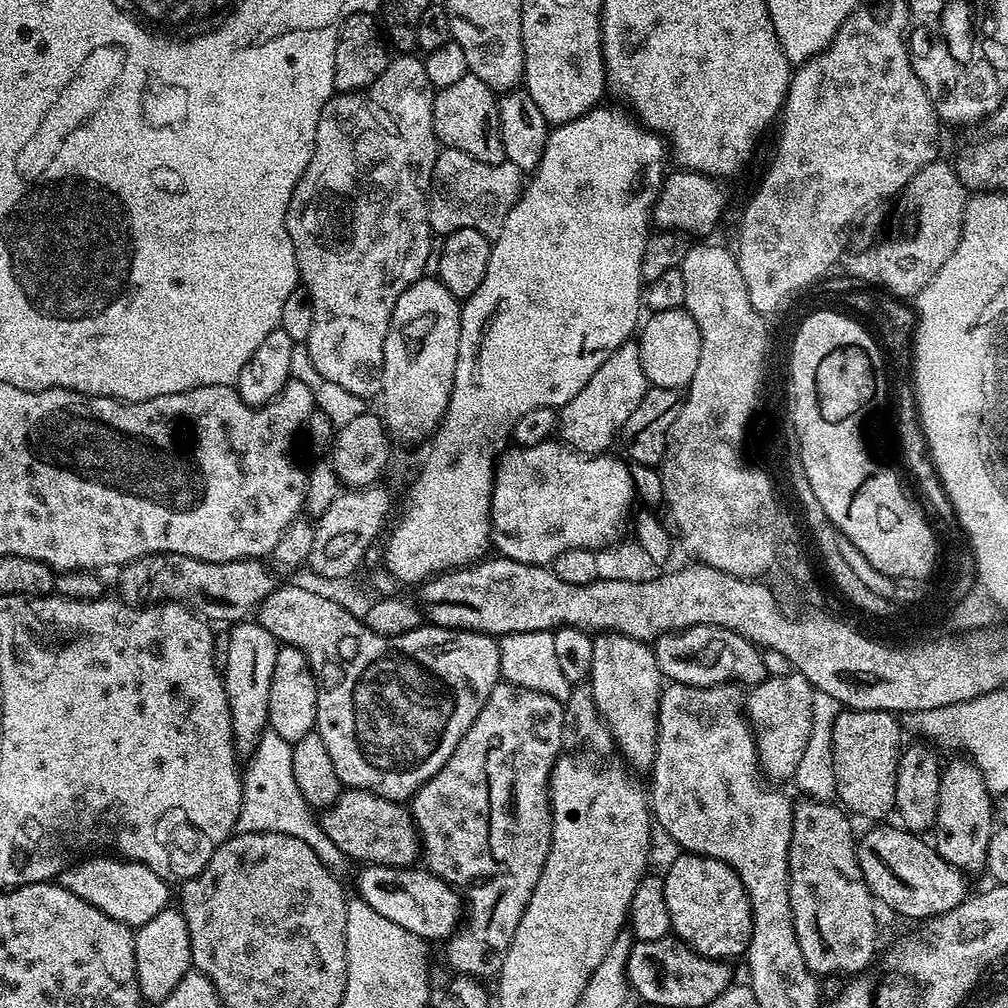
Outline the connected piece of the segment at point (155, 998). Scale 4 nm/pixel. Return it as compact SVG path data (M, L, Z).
M169 906L154 914L150 922L135 929L134 935L134 962L141 997L147 1003L149 1000L152 1006L159 1006L166 998L170 998L174 986L178 986L178 982L182 982L182 978L192 968L190 930L186 926L186 918L179 907Z

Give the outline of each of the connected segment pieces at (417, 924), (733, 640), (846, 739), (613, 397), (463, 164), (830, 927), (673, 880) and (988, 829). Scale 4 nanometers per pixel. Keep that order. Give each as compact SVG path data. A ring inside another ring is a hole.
M366 864L356 876L355 895L370 906L370 910L390 918L390 922L410 930L425 942L447 941L462 920L462 897L452 885L437 878L423 866L391 868L385 864Z
M717 624L690 626L680 632L667 632L654 641L658 670L665 681L695 688L709 688L735 682L740 686L761 684L770 668L764 665L761 649L742 634Z
M842 710L837 714L833 726L833 766L834 782L836 783L835 799L853 817L861 816L868 822L884 822L891 817L895 806L895 779L898 776L898 764L902 751L900 744L900 724L890 712L874 710Z
M635 339L626 341L574 394L569 404L565 404L558 412L558 436L573 452L582 452L586 456L599 456L607 453L612 444L612 439L619 437L624 431L626 422L634 410L638 410L638 402L649 390L648 379L642 370L640 345Z
M441 147L436 154L432 185L428 191L428 221L437 237L449 236L454 230L469 228L493 241L503 230L506 214L520 199L522 173L510 163L487 164L462 154L462 150Z
M811 798L801 799L801 804L797 803L792 809L792 833L790 834L790 854L788 855L788 885L790 886L790 910L794 918L794 930L798 938L798 950L802 950L802 958L806 958L806 966L812 971L813 976L823 978L823 976L844 976L852 978L860 972L876 956L876 930L878 923L875 918L877 901L872 895L872 891L866 886L866 878L862 878L862 870L858 866L856 857L856 845L858 843L857 833L852 833L853 821L849 813L843 807L827 800L815 800Z
M681 851L663 873L666 890L666 910L670 910L670 922L675 939L689 944L694 951L711 960L735 961L735 956L743 957L748 951L752 933L752 907L750 898L738 878L738 874L726 862L709 856L695 856L692 852Z
M971 758L963 759L945 763L940 774L941 790L934 825L934 847L959 872L983 873L986 869L986 850L994 831L994 796L986 786L982 770L978 770Z

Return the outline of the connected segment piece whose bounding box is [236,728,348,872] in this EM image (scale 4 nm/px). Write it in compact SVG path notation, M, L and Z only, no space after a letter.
M265 729L247 760L249 762L246 762L242 772L243 798L242 806L239 807L236 832L290 834L291 837L306 842L319 860L331 870L342 871L341 869L348 864L347 856L320 828L311 805L307 804L298 790L298 784L294 779L291 741L279 737L272 729Z

